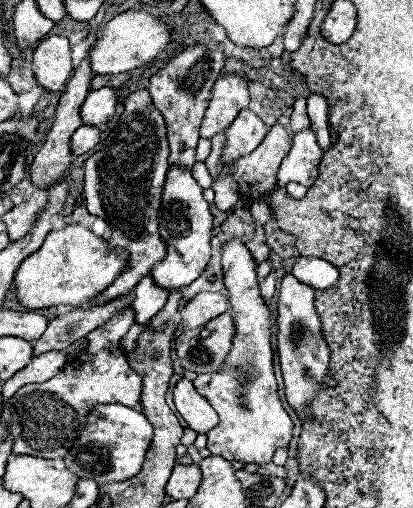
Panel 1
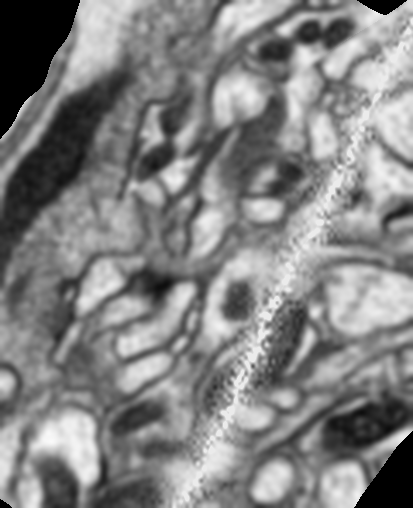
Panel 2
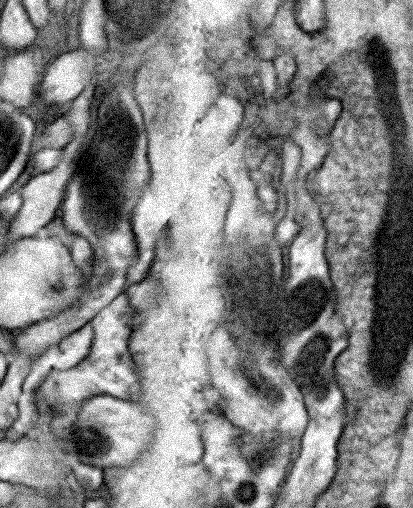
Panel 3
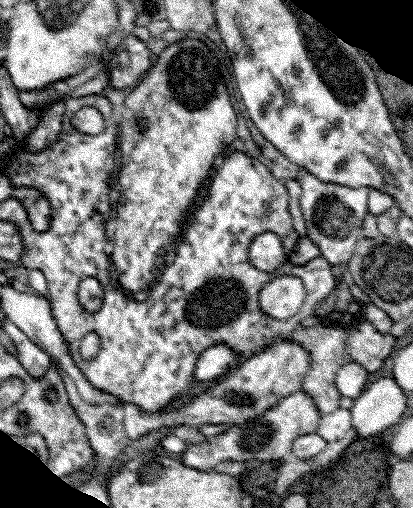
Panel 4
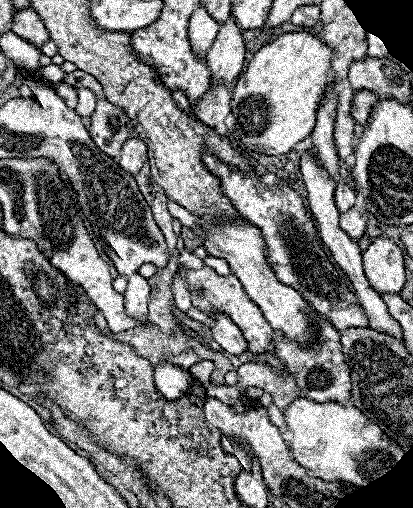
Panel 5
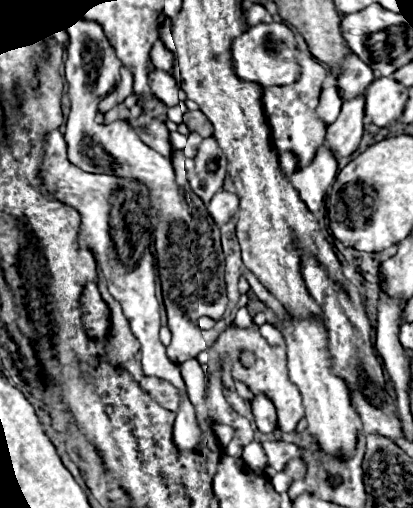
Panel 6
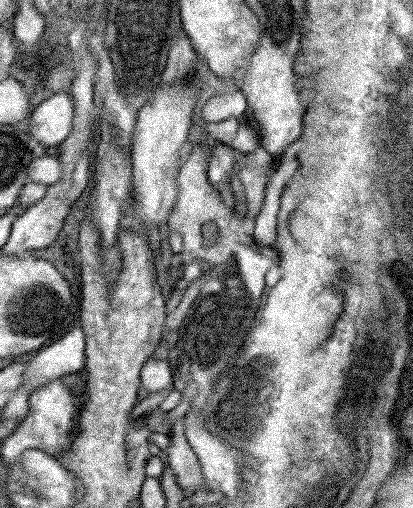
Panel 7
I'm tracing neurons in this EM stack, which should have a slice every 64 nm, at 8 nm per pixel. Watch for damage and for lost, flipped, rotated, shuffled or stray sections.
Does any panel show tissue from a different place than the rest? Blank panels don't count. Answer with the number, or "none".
4

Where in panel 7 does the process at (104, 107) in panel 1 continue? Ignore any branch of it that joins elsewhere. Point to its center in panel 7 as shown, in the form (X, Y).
(44, 171)

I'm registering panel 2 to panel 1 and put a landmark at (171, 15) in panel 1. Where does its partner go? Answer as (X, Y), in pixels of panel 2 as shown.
(136, 477)

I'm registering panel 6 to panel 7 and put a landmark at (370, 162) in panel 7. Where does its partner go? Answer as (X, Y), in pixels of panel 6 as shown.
(124, 470)

